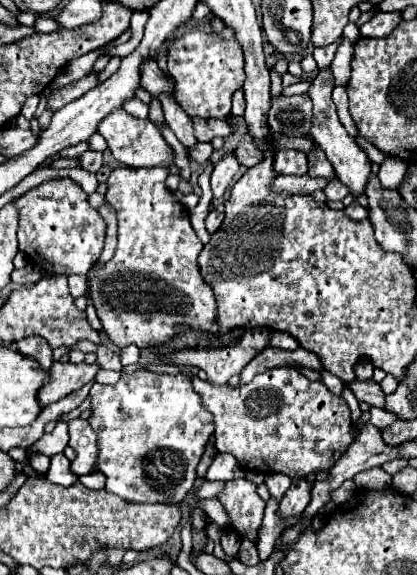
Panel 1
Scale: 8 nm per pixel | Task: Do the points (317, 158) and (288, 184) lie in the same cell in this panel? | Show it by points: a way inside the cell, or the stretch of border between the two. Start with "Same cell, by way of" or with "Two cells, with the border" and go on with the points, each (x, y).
Two cells, with the border (307, 174), (309, 175), (309, 177), (312, 178), (327, 179), (328, 182)

